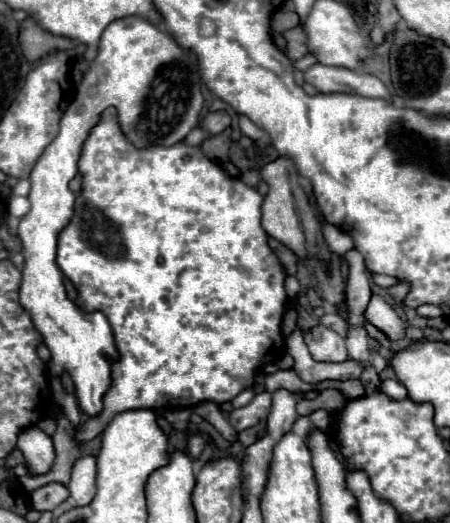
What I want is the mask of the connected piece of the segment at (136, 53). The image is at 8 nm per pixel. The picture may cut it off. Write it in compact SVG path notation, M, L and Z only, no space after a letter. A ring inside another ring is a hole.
M122 17L112 21L98 43L98 55L86 71L76 99L70 103L60 121L58 137L46 147L30 173L30 211L18 225L22 243L24 269L20 285L20 303L32 315L32 321L52 353L50 373L68 371L76 385L80 409L94 417L102 411L102 397L110 387L110 359L116 357L112 329L102 313L82 313L68 297L62 273L56 265L56 239L74 213L76 195L68 189L68 181L78 173L78 159L88 131L98 123L106 107L118 109L120 127L126 137L142 147L180 143L196 125L204 105L200 89L198 57L194 51L180 47L174 37L144 17ZM188 53L190 81L188 81Z

